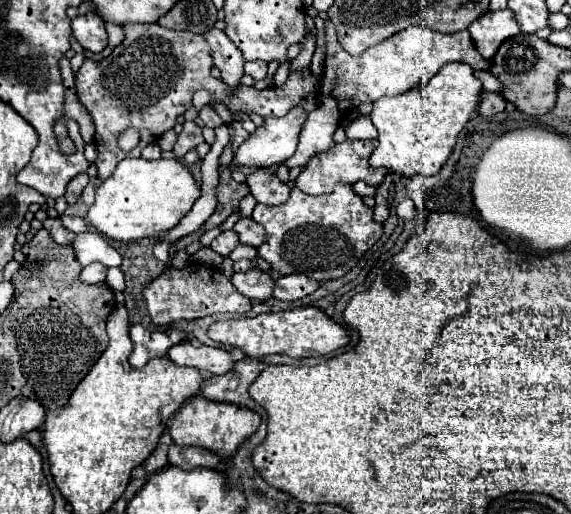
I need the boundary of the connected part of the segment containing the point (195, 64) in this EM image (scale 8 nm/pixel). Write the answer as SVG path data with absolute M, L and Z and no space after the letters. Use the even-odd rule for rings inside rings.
M127 23L123 25L123 31L125 31L125 39L121 45L117 45L109 57L101 59L101 61L83 61L81 69L77 71L75 75L75 87L77 87L77 97L81 101L81 105L87 109L87 113L91 115L93 123L95 123L95 147L97 147L97 159L95 159L95 165L99 169L99 179L107 179L117 163L125 157L139 157L139 153L155 143L165 131L173 129L175 123L177 123L177 117L183 115L189 107L191 107L191 97L197 89L207 89L213 93L213 101L221 101L221 103L227 103L227 107L231 109L233 113L233 119L235 113L247 113L247 111L255 111L259 115L285 115L291 107L297 105L299 99L311 95L313 91L317 91L317 83L319 79L315 75L309 75L309 77L303 77L299 71L297 73L291 73L287 83L283 87L267 87L263 91L257 91L253 87L239 87L235 91L229 91L227 85L221 81L221 79L215 79L211 77L211 67L213 67L213 61L211 61L211 55L209 55L209 45L207 41L203 39L203 35L195 35L195 33L187 33L187 31L171 31L171 29L165 29L157 23ZM125 129L137 129L141 139L139 139L139 145L135 149L131 149L129 153L127 151L121 151L117 141L119 141L119 135L125 131Z

